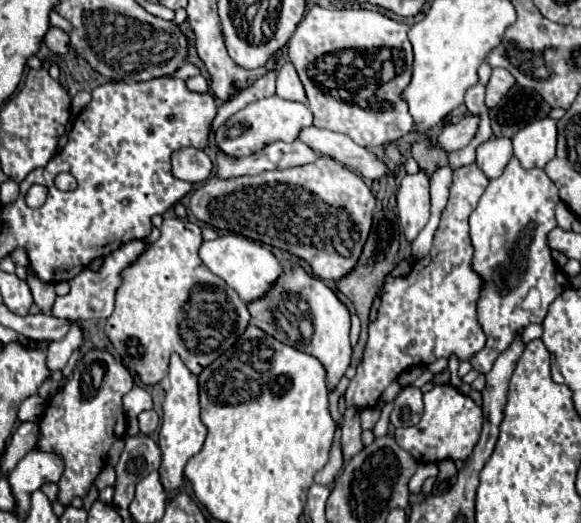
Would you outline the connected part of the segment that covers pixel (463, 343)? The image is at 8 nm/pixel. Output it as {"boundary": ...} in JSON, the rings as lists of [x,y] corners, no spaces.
{"boundary":[[[476,164],[454,170],[450,200],[442,212],[430,254],[418,260],[408,276],[386,276],[384,290],[380,292],[382,304],[378,318],[370,322],[362,362],[346,388],[346,406],[376,406],[386,386],[404,370],[420,364],[432,364],[438,358],[450,358],[452,354],[460,360],[470,360],[470,356],[484,348],[486,336],[476,316],[476,298],[480,294],[482,280],[472,270],[468,218],[486,186],[488,178]]]}

